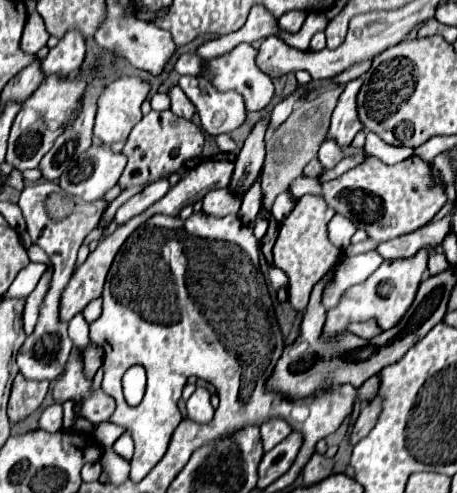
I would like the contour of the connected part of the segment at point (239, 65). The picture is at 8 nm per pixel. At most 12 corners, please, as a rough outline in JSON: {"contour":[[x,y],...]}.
{"contour":[[239,44],[205,60],[201,76],[219,92],[239,92],[249,112],[275,94],[257,50]]}

